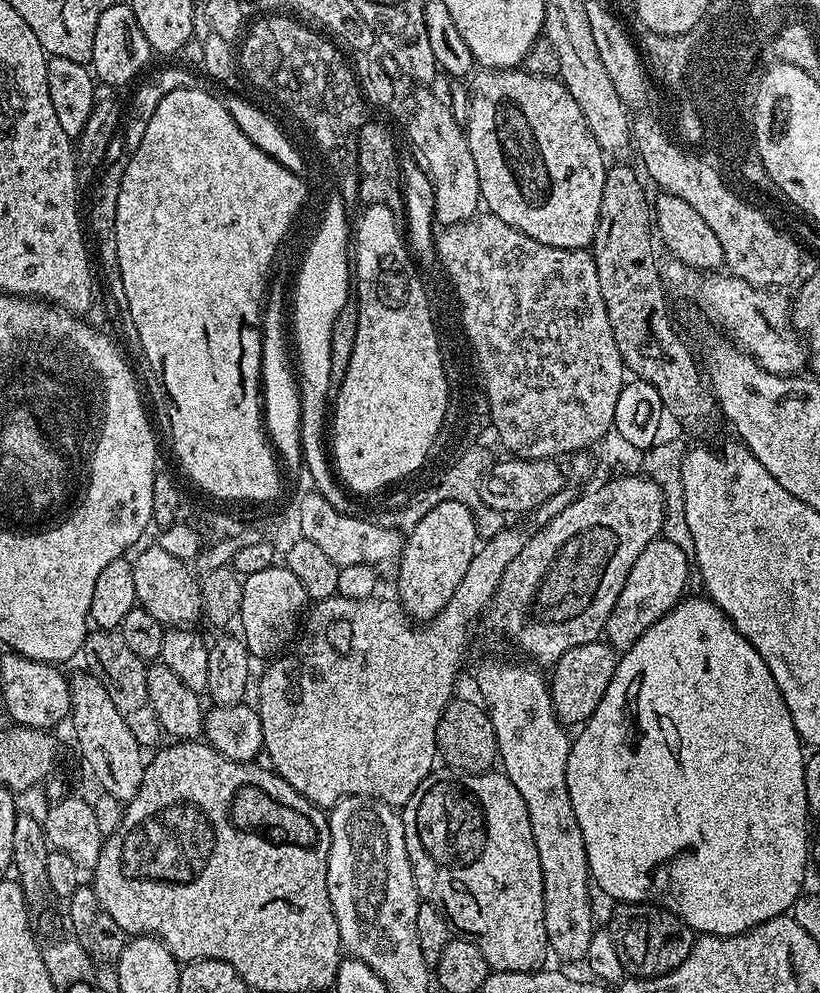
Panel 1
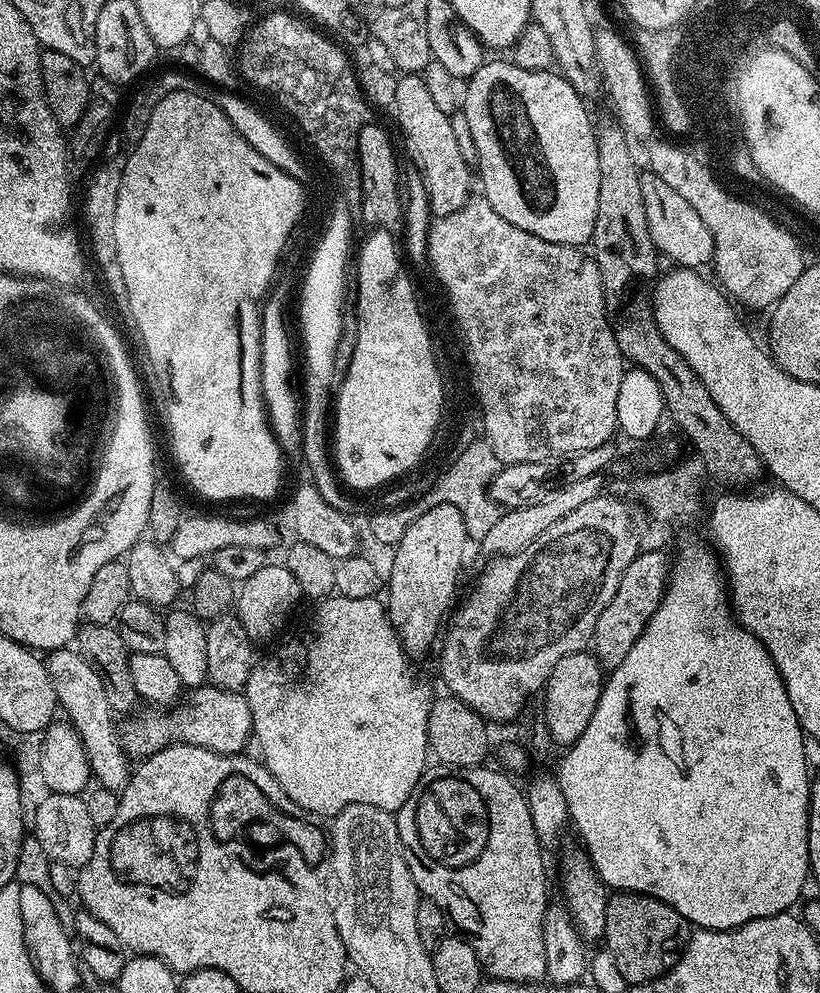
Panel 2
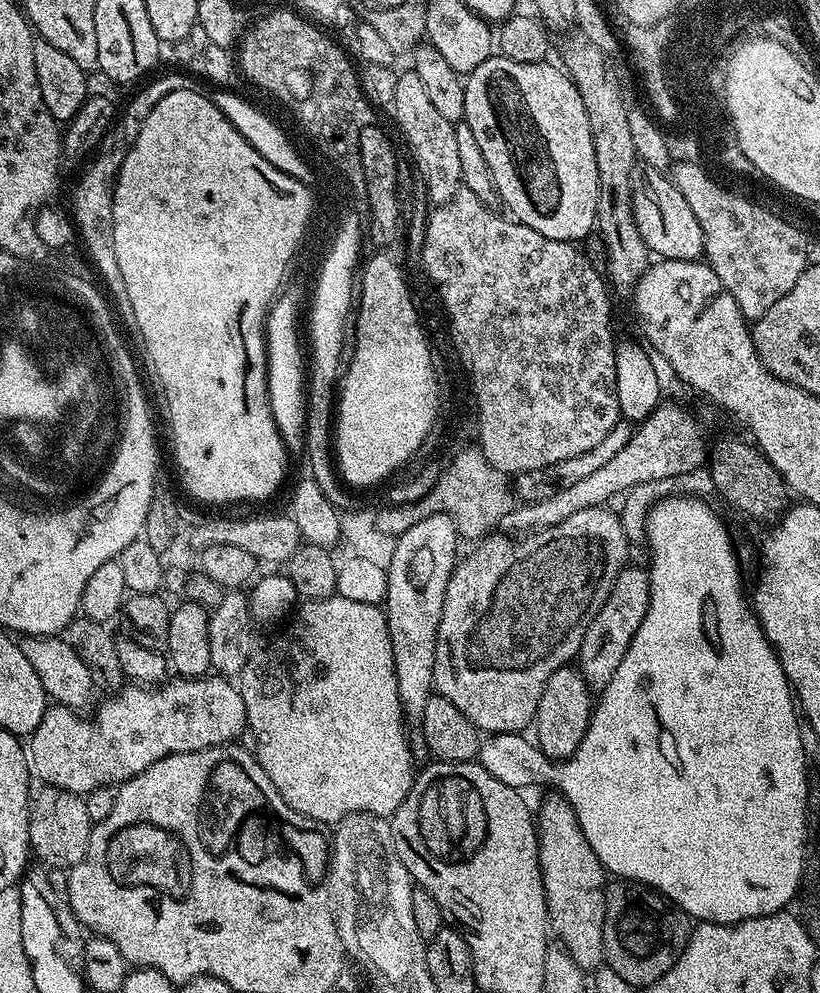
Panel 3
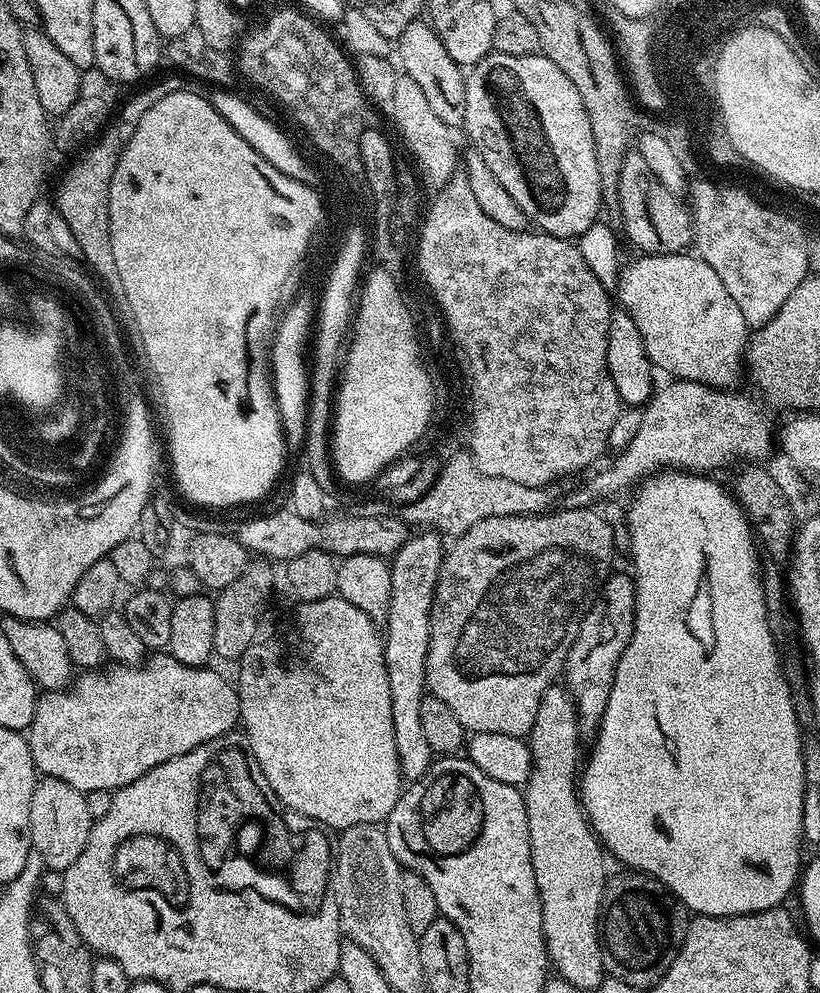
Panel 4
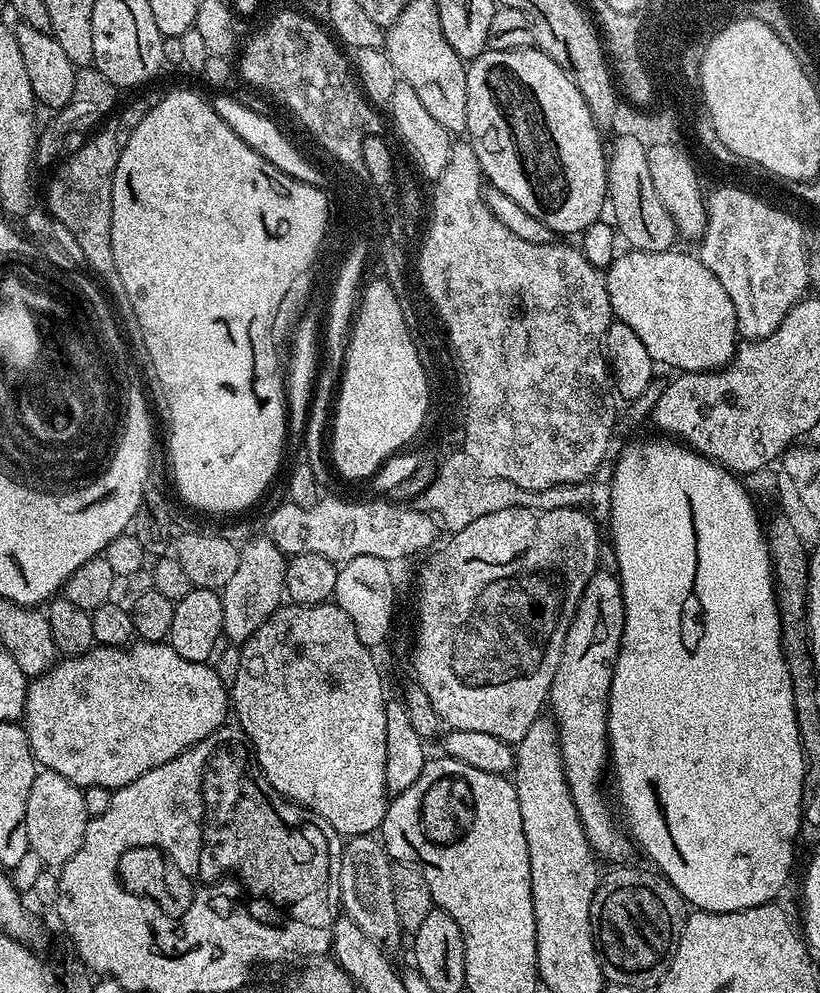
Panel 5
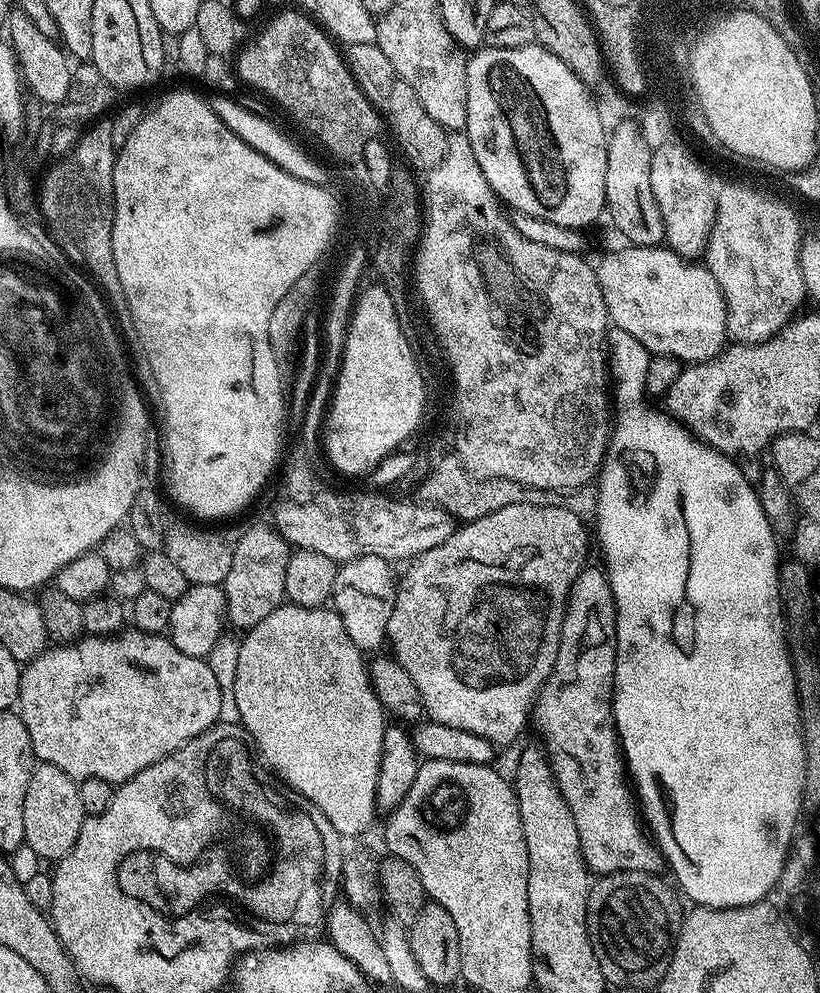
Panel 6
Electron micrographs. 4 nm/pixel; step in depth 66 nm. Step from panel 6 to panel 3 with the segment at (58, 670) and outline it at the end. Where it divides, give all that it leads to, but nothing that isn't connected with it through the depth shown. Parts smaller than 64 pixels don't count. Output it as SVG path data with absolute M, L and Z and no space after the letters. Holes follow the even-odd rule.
M219 674L172 678L159 686L124 686L109 696L112 697L97 710L93 720L83 720L79 711L70 708L49 706L26 744L28 767L31 775L41 780L41 785L77 794L119 786L170 754L186 754L219 744L231 744L240 731L245 731L248 722L239 687Z

